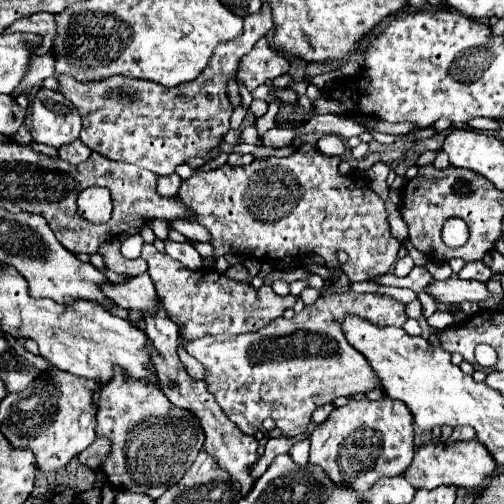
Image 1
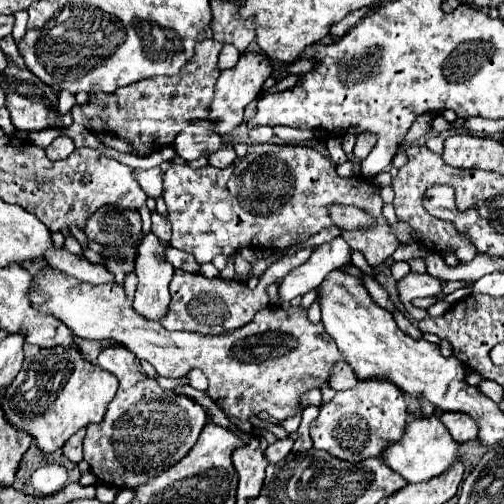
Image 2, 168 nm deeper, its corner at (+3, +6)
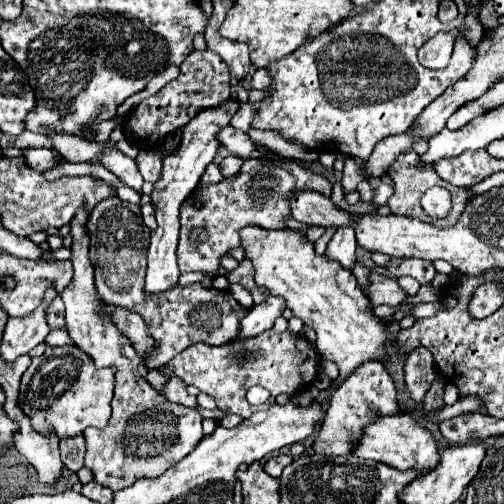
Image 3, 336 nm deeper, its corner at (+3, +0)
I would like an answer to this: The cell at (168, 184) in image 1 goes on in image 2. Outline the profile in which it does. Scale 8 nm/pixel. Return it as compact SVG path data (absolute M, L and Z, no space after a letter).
M151 168L151 170L133 170L139 186L143 186L143 192L147 196L161 196L163 194L163 186L161 186L161 178L163 178L163 172L161 168Z

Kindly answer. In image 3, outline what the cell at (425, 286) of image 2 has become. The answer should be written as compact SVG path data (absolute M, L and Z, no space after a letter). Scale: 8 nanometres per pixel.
M375 272L371 274L371 286L365 294L371 300L371 306L379 306L379 304L399 306L409 298L409 294L399 286L397 280Z

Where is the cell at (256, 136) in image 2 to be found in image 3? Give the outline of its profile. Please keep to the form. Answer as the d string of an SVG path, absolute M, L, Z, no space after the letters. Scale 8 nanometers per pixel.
M227 126L227 128L223 128L223 130L219 132L219 142L221 142L227 150L231 150L233 154L237 154L237 156L241 156L241 158L245 158L245 156L249 156L251 152L255 152L255 144L251 142L251 138L249 138L245 132L235 130L233 126Z

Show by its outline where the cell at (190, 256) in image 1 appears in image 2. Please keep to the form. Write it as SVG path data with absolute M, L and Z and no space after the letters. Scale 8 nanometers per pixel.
M151 210L151 230L155 234L159 234L159 238L163 242L169 244L169 236L171 236L171 224L167 222L167 218L163 214L159 214L157 210Z

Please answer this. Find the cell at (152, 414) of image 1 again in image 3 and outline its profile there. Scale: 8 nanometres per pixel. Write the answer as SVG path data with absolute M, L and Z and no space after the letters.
M79 212L79 216L71 222L71 234L73 234L73 280L71 284L63 290L63 302L65 302L65 320L67 320L67 332L73 338L73 342L87 354L91 356L91 360L95 362L97 368L105 368L105 366L113 366L117 370L115 374L115 396L113 396L113 416L111 422L107 426L107 430L85 430L85 440L87 440L87 454L85 454L85 466L93 472L93 480L99 482L101 486L111 488L113 492L119 492L131 484L135 484L139 478L155 478L161 476L169 466L181 462L203 438L203 428L201 428L201 414L195 408L187 408L183 404L175 404L169 402L163 394L159 394L157 390L151 388L151 384L143 378L139 366L141 366L141 358L139 354L133 350L131 342L119 334L117 328L111 328L111 324L107 324L107 320L103 320L103 316L99 316L99 296L93 284L93 268L89 262L89 236L85 232L85 222L87 222L89 214L87 212Z

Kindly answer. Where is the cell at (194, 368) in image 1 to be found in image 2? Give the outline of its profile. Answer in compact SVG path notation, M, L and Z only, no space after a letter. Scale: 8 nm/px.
M191 370L187 376L189 376L191 386L193 386L195 390L203 390L203 392L207 392L209 382L207 382L207 376L205 376L201 370Z

